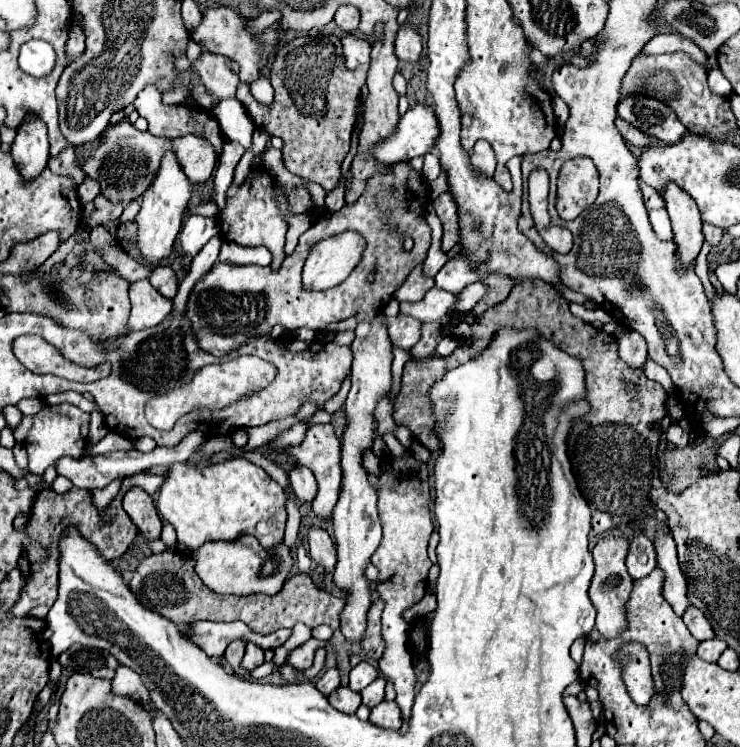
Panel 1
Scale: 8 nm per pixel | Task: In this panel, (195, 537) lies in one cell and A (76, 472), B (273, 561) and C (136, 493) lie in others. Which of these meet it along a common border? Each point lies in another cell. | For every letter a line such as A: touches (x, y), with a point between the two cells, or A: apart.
A: touches (177, 462)
B: touches (238, 537)
C: touches (157, 510)

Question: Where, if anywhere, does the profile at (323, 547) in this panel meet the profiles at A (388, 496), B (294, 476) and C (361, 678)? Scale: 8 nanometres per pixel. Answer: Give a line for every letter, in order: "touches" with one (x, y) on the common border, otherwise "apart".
A: apart
B: apart
C: apart

